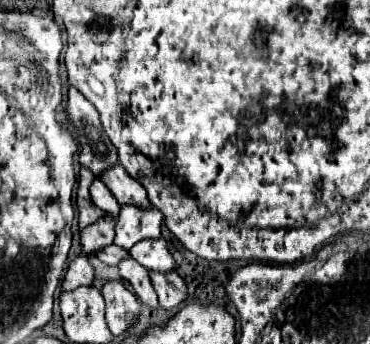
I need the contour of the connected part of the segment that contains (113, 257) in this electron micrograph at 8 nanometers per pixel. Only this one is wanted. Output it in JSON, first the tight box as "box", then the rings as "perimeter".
{"box":[97,245,131,267],"perimeter":[[[109,245],[109,247],[101,249],[101,251],[97,253],[97,257],[99,257],[105,265],[113,265],[113,267],[117,267],[117,265],[121,263],[121,259],[129,259],[131,255],[129,255],[129,251],[125,251],[123,247]]]}

